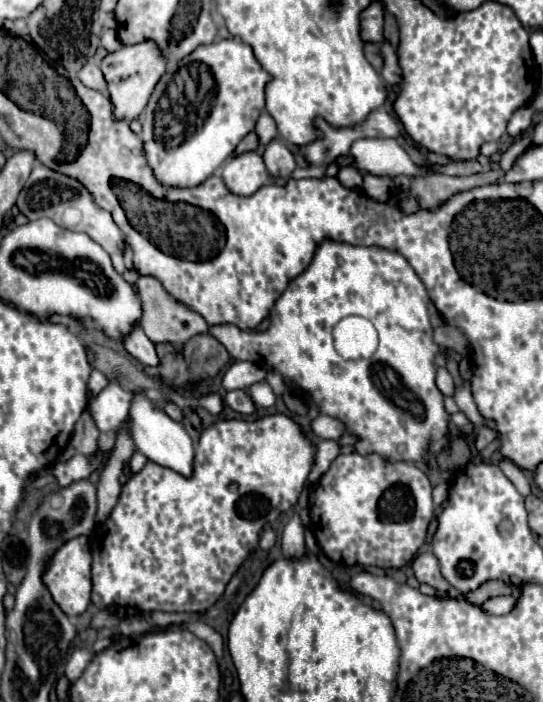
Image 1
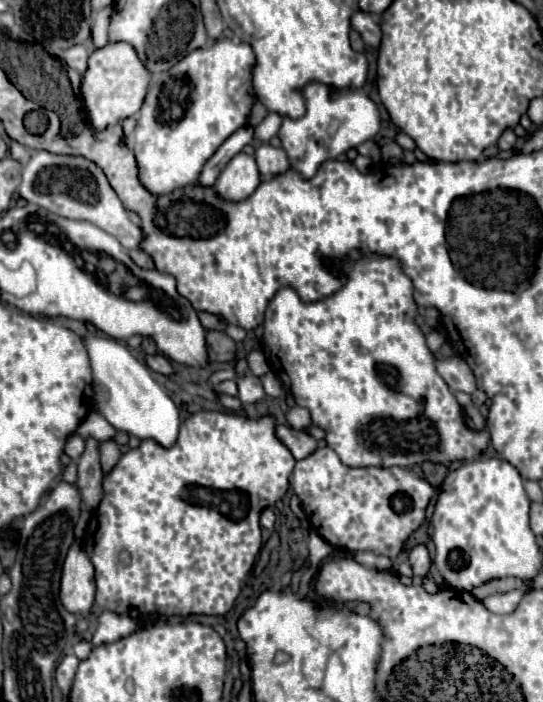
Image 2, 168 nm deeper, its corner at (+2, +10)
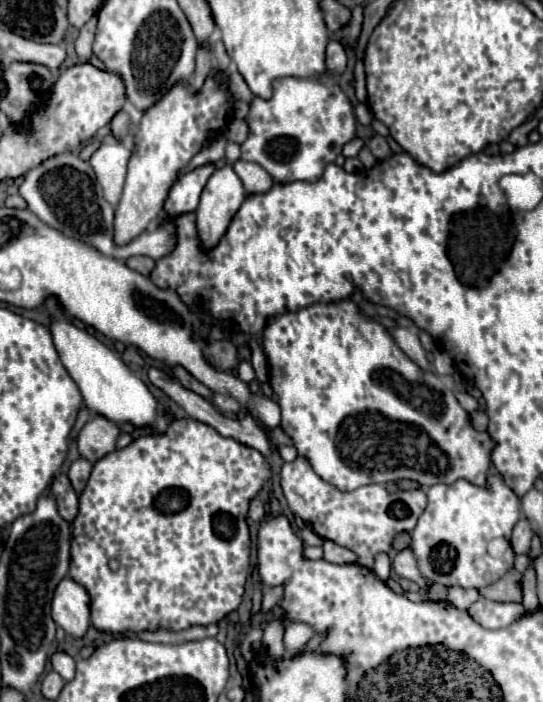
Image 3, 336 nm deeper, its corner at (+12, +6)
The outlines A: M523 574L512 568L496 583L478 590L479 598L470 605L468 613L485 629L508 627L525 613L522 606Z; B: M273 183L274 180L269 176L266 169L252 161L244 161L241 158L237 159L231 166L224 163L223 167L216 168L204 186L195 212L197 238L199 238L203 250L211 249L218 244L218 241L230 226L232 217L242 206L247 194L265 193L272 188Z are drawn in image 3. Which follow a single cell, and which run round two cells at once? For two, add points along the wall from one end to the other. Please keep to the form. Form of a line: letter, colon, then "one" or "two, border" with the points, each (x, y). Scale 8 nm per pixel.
A: two, border (479, 597), (498, 601), (520, 602)
B: two, border (232, 166), (240, 180), (247, 193)

